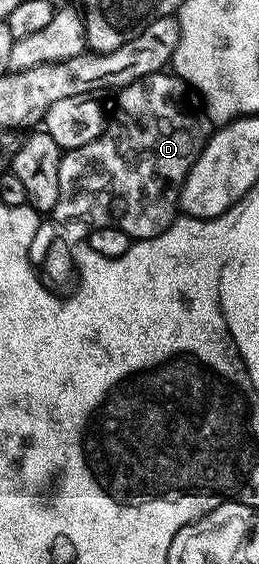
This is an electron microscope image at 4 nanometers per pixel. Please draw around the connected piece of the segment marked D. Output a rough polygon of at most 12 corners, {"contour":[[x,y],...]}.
{"contour":[[178,75],[116,92],[62,154],[52,222],[150,239],[211,122]]}

